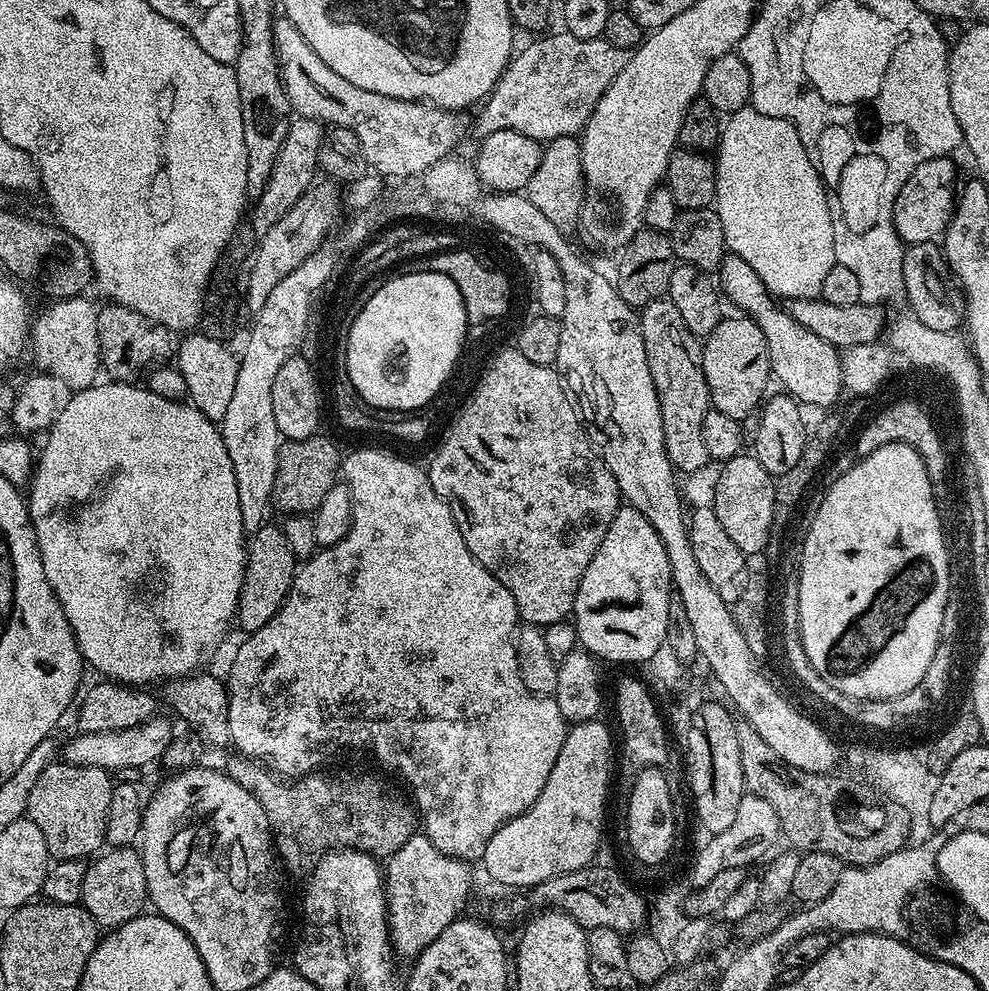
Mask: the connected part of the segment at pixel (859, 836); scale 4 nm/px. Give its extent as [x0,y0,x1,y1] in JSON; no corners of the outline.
[737,723,911,867]

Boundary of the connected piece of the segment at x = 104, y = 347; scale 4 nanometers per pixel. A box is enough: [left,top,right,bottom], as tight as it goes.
[96,302,174,382]

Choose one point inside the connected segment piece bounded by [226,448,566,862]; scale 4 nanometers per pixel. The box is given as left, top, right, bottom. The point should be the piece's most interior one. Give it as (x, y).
(396, 640)

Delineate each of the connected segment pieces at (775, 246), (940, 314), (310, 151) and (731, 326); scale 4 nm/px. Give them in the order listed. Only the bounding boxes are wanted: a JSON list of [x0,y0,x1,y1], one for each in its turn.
[[714,106,838,301],[902,242,966,333],[250,116,326,238],[702,314,772,422]]

